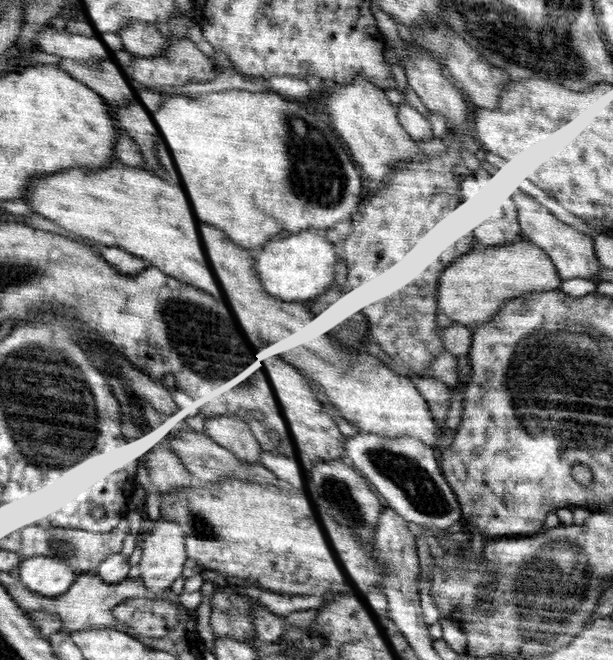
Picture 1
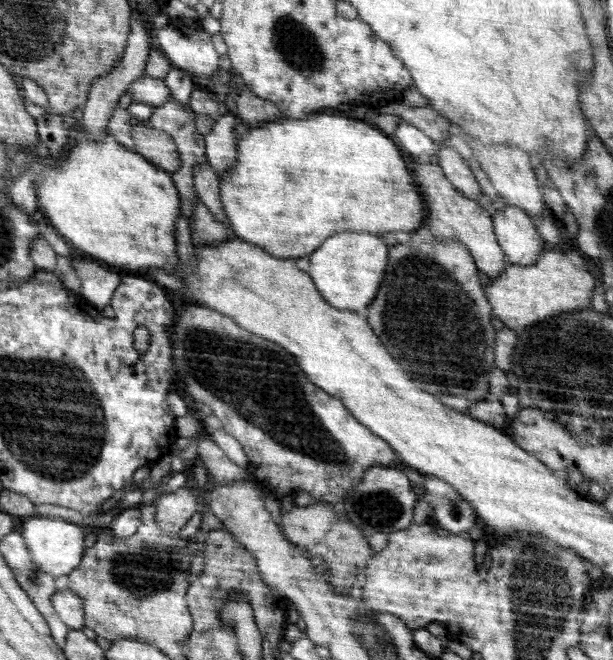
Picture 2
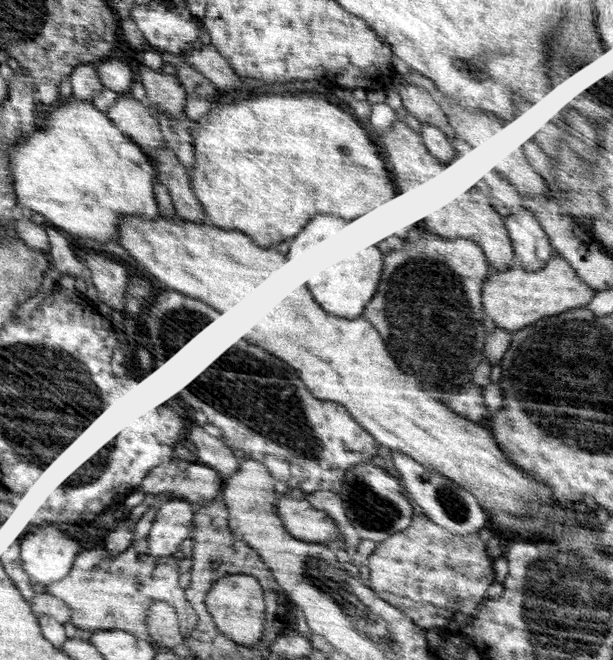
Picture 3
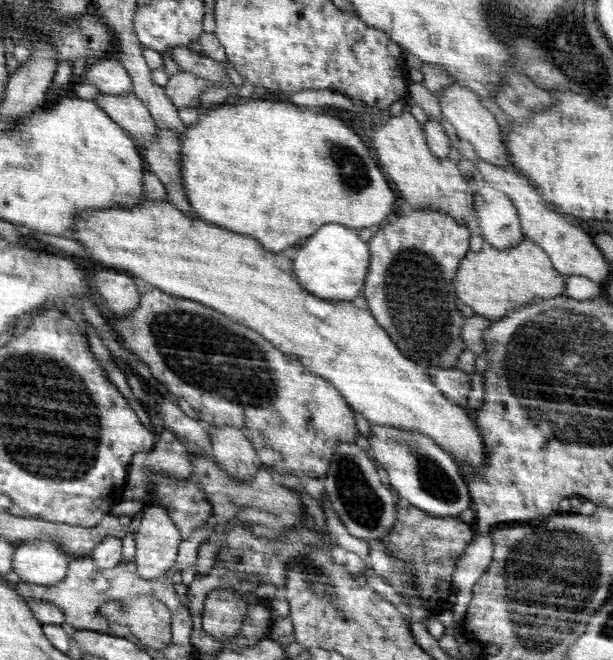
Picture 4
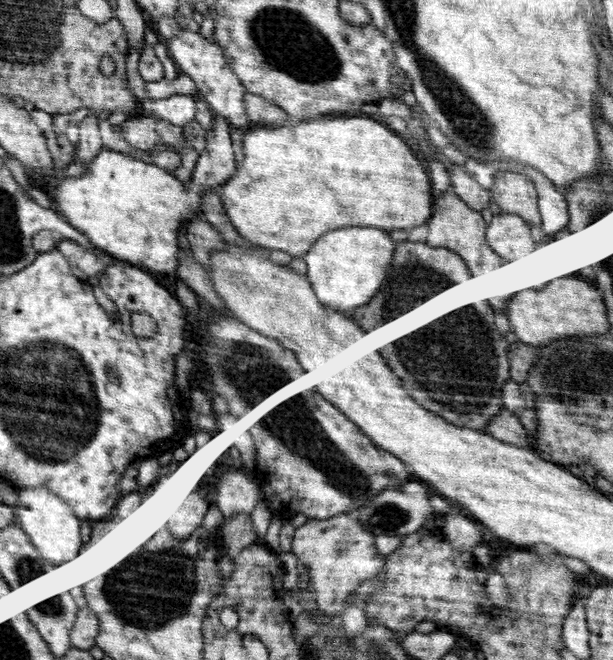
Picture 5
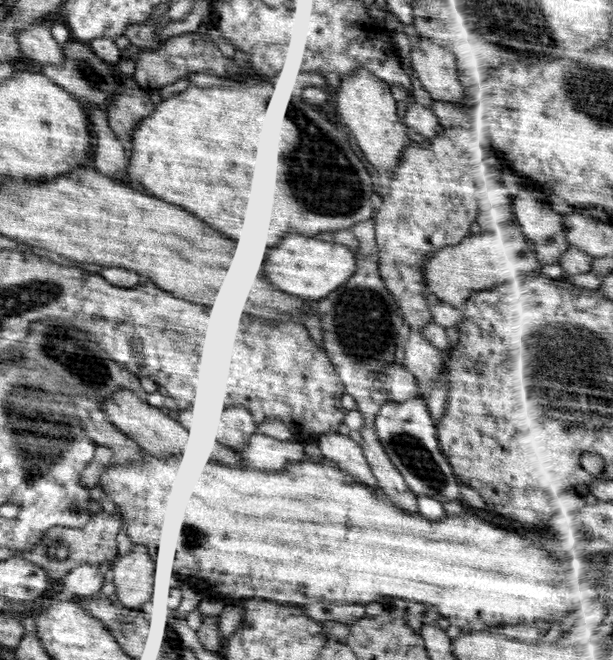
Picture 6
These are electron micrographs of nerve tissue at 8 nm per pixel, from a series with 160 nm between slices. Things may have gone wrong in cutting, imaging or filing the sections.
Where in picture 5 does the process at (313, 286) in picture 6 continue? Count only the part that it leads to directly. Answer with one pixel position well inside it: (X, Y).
(350, 265)

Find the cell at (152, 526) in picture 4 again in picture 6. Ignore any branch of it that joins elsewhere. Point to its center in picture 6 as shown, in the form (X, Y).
(133, 575)

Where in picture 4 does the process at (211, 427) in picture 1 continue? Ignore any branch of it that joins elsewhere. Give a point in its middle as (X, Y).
(237, 455)

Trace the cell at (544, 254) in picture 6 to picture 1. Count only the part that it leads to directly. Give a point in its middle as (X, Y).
(573, 253)

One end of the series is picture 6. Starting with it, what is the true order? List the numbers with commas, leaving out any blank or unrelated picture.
6, 1, 4, 3, 2, 5

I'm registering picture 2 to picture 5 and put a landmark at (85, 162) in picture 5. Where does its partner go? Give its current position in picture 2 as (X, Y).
(91, 170)

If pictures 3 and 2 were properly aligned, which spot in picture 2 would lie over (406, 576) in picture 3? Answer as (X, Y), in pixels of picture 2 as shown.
(396, 572)

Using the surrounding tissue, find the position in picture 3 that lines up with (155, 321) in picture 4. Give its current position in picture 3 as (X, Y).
(153, 313)

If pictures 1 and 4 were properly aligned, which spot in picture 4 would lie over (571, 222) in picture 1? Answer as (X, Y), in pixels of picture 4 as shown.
(562, 214)

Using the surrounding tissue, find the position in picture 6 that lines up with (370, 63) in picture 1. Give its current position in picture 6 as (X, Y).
(391, 75)

